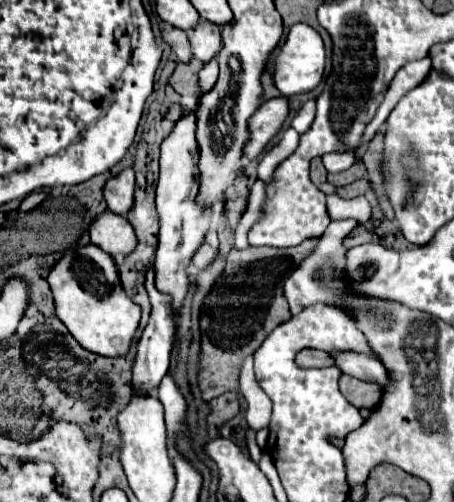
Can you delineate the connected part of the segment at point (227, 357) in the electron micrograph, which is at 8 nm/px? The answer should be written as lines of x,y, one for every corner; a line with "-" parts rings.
304,240
294,248
232,248
222,276
214,282
210,294
200,310
200,358
198,358
198,386
202,400
234,392
238,388
238,368
242,360
256,352
258,342
266,338
266,324
282,324
292,318
284,300
284,280
290,276
292,266
300,264
318,240

